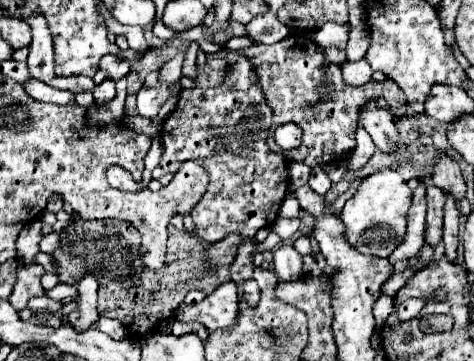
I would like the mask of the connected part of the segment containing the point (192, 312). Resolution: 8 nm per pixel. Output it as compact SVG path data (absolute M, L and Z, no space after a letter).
M226 282L216 288L206 300L196 306L184 302L175 312L176 320L180 322L202 322L210 332L212 330L228 330L236 322L238 308L238 288L234 282Z

